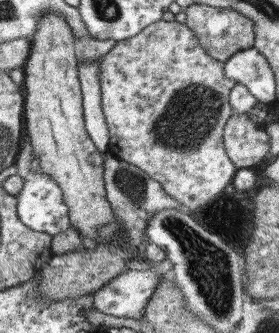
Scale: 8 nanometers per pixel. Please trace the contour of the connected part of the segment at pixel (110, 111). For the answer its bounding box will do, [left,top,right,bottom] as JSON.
[98,19,237,212]

